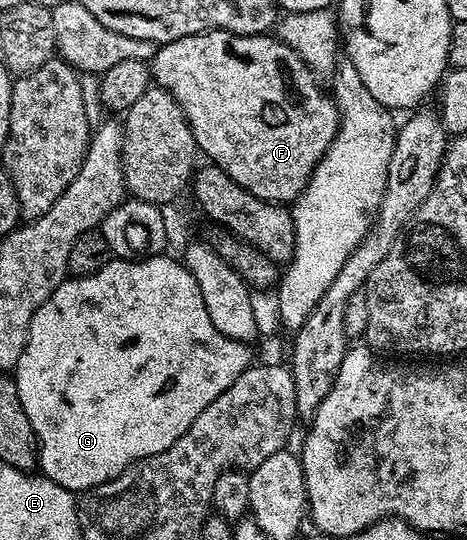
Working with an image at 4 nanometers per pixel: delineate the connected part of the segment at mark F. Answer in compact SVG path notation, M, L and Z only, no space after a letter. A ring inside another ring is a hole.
M203 31L200 35L188 35L182 39L176 39L170 43L162 43L158 46L156 55L151 60L151 79L156 86L170 91L175 101L181 106L185 114L185 120L189 122L189 128L193 134L193 140L197 142L197 150L202 156L206 155L212 166L223 169L231 181L235 181L247 193L259 197L265 203L276 203L278 205L292 204L300 197L305 186L313 178L313 170L316 169L318 161L327 153L327 149L333 144L333 138L337 136L337 125L339 112L336 102L328 94L321 92L318 76L310 67L301 60L299 53L295 53L286 43L269 35L241 35L232 31Z

